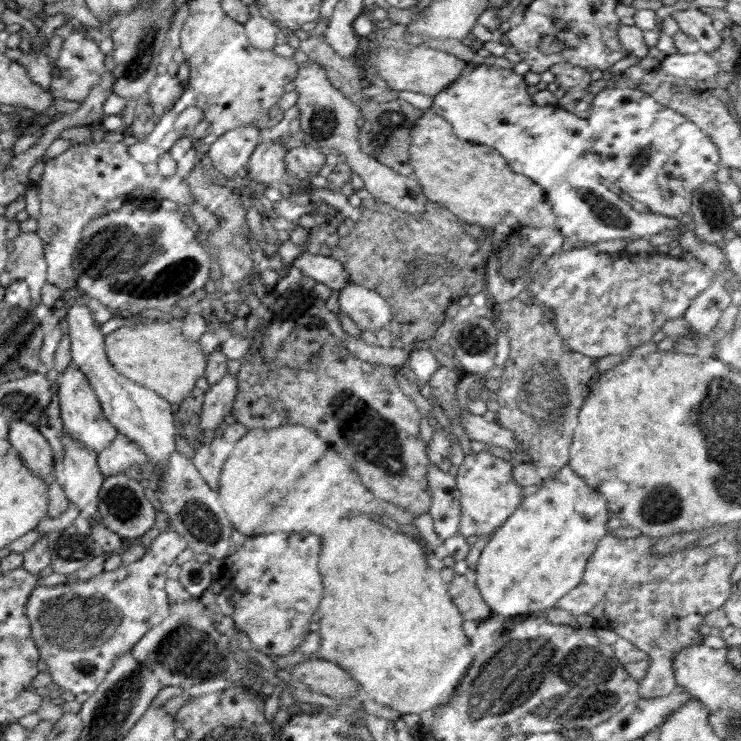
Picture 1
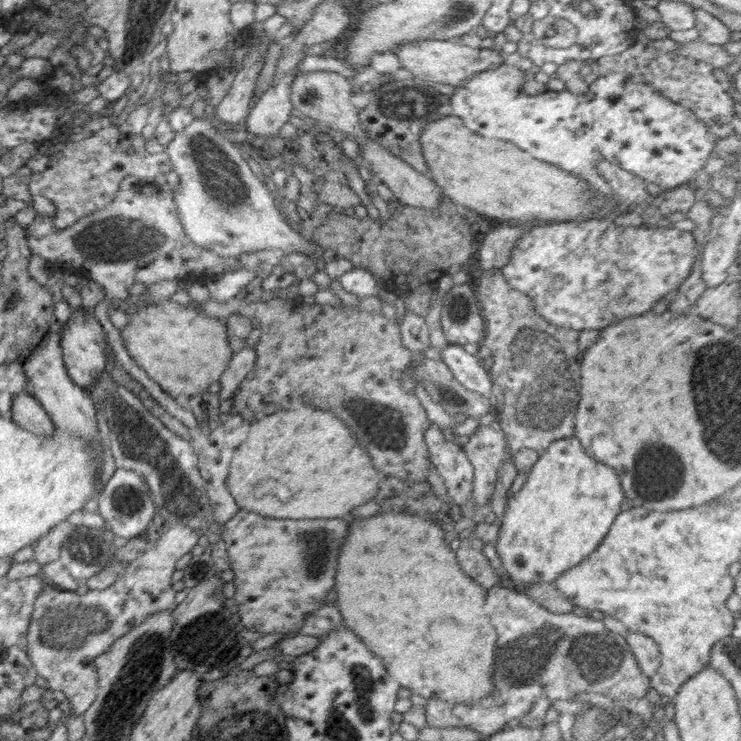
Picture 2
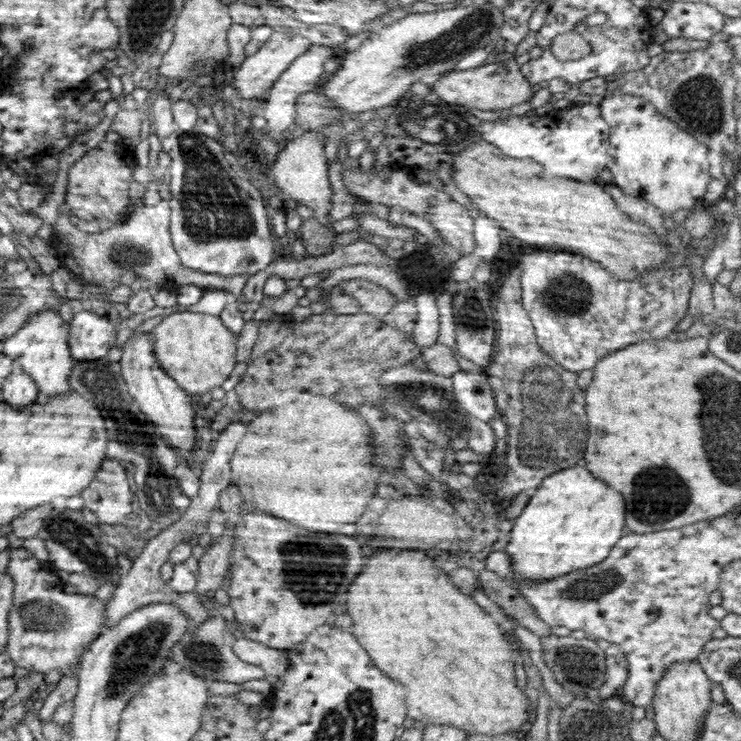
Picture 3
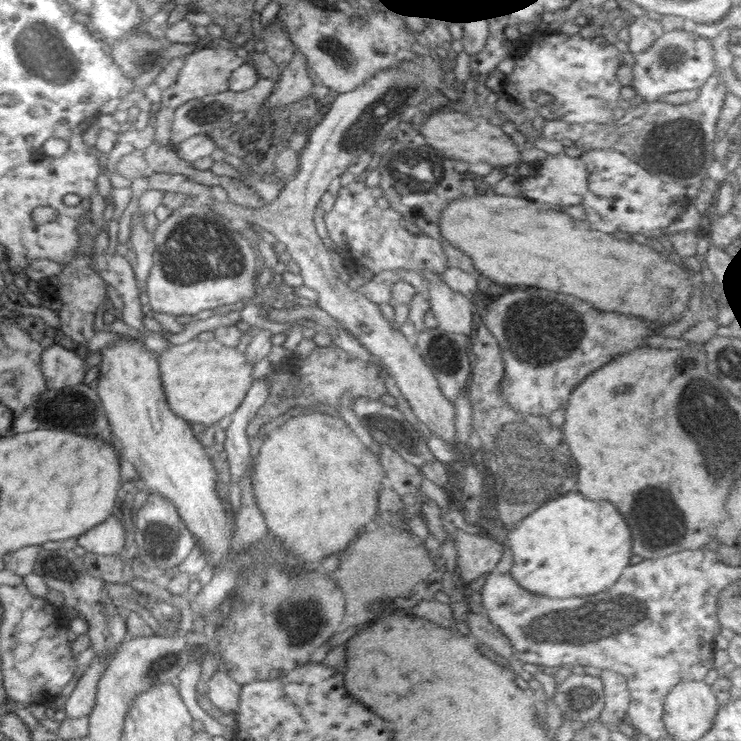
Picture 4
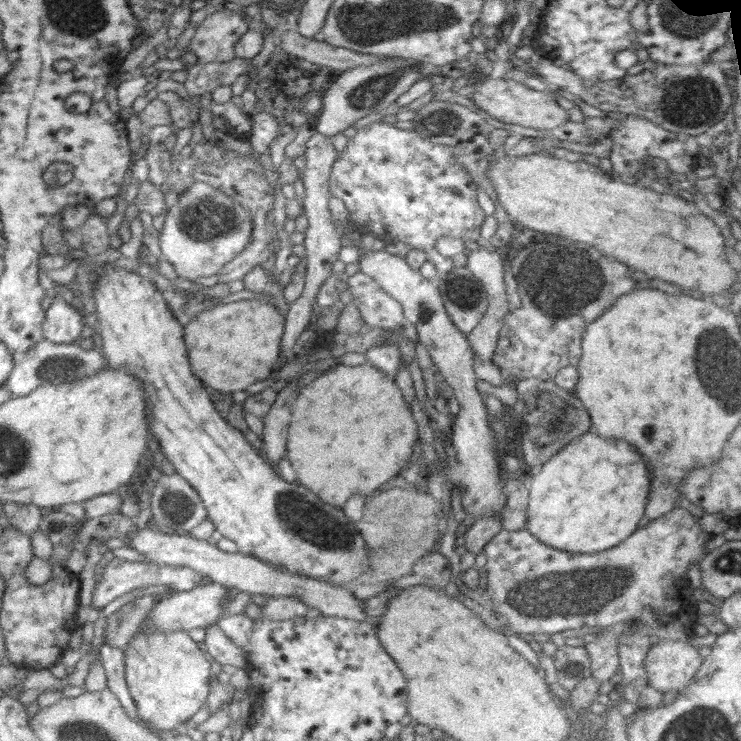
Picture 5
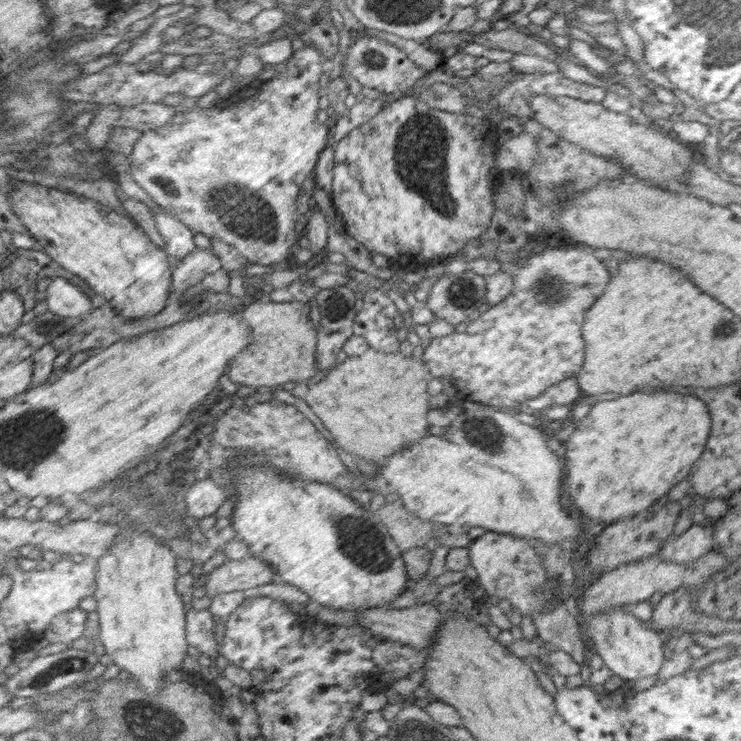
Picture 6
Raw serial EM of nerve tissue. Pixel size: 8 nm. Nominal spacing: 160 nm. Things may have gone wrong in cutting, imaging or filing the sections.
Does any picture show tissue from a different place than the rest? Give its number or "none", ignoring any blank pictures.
none

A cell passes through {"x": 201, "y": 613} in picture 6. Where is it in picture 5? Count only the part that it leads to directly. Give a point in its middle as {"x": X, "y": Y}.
{"x": 219, "y": 648}

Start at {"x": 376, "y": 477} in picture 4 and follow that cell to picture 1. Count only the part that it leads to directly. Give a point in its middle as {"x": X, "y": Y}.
{"x": 285, "y": 479}

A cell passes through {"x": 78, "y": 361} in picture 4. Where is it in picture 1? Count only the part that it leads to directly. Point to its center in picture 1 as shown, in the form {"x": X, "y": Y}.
{"x": 81, "y": 413}

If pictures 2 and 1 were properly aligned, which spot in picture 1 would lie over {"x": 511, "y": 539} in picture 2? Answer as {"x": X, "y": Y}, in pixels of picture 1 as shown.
{"x": 499, "y": 563}

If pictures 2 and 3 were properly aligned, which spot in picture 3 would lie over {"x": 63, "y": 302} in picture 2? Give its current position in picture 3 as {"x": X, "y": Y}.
{"x": 76, "y": 313}

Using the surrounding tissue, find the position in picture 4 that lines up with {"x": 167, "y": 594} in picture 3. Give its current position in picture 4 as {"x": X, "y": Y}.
{"x": 158, "y": 635}

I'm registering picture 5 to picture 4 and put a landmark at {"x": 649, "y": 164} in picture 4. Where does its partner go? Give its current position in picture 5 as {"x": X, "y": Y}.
{"x": 666, "y": 118}

